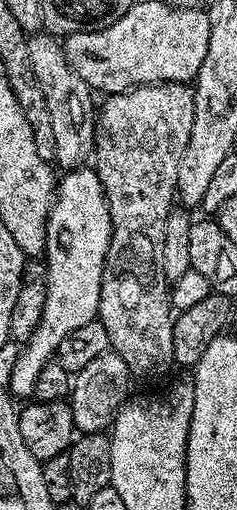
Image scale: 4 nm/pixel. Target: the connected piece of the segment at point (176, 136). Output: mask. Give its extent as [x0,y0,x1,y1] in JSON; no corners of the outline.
[93,81,194,378]

